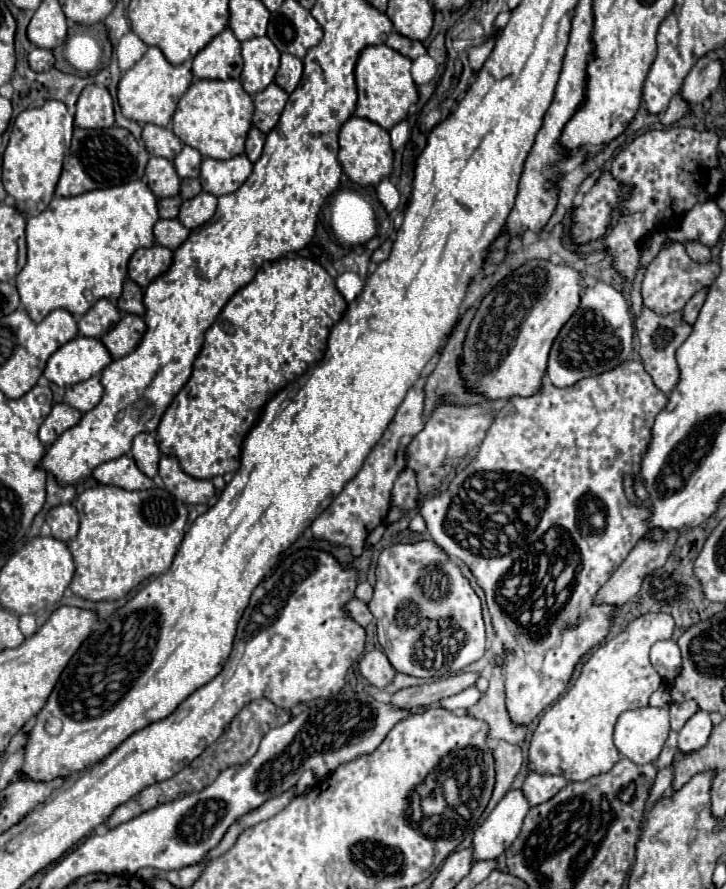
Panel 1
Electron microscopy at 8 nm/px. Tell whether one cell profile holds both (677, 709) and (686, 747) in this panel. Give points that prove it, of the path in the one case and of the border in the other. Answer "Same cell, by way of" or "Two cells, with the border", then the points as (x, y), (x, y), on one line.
Two cells, with the border (678, 734), (685, 726), (685, 723), (700, 710)

